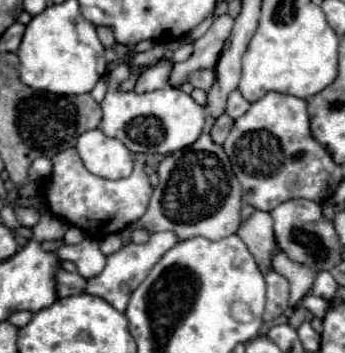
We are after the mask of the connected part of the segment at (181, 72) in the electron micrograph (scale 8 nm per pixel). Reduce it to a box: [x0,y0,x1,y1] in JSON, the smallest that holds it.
[169,16,233,86]

